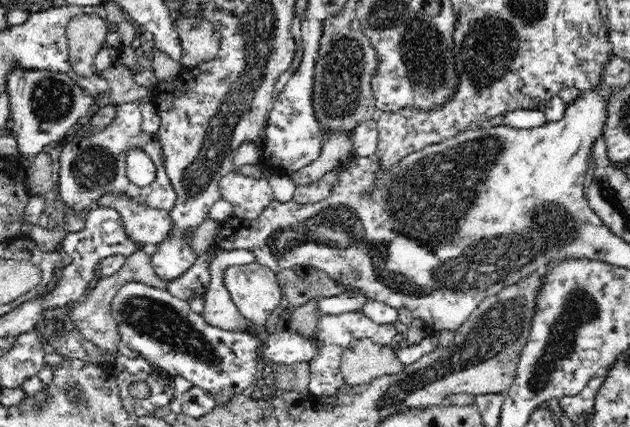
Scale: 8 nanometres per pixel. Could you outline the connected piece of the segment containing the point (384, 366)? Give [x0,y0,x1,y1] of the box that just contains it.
[340,338,403,386]

